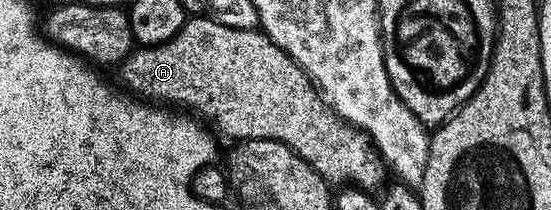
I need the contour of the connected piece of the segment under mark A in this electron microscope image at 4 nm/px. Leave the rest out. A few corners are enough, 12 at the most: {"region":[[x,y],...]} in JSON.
{"region":[[192,16],[129,93],[374,192],[374,143],[261,29]]}

